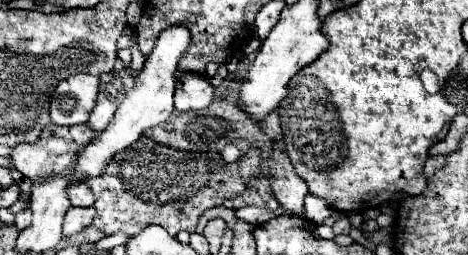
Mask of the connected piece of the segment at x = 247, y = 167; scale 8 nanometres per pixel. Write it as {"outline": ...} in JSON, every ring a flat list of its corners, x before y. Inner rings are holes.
{"outline":[[142,136,124,156,120,158,116,154,98,178,84,180,96,196,96,218,92,226,106,236,116,232,136,236,150,224,166,228,172,236,182,230,194,234,204,210,220,206,228,198,242,196,250,178,262,178,262,150,258,148,246,150,238,162,228,164,218,152,180,152,154,142,150,136]]}

